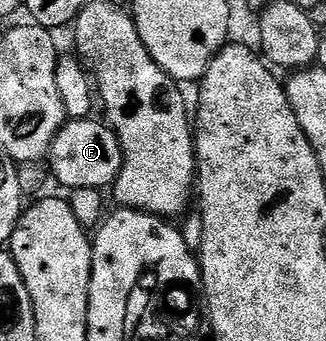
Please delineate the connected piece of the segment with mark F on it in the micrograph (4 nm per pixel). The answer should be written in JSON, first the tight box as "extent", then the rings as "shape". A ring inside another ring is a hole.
{"extent":[47,118,122,190],"shape":[[[95,118],[70,119],[56,134],[49,150],[47,168],[63,186],[72,190],[112,187],[122,168],[122,146],[112,127],[101,122],[95,121]]]}

